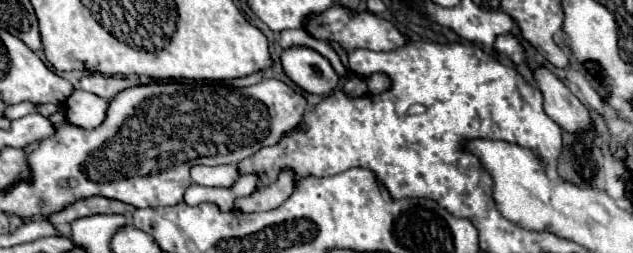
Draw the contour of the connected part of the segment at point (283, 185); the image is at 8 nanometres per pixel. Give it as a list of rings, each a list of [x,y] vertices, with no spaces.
[[[283,168],[275,182],[259,186],[253,194],[245,198],[235,198],[235,208],[241,212],[263,212],[281,206],[293,192],[293,172]]]

